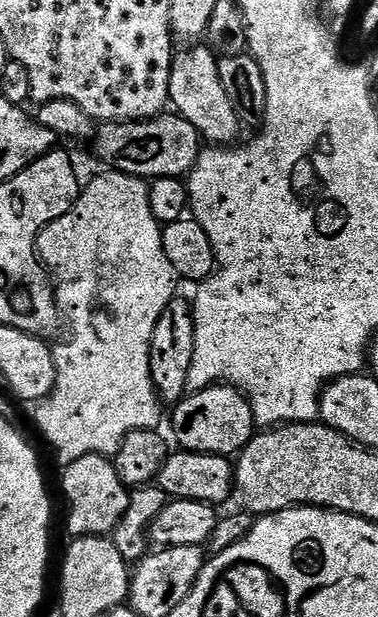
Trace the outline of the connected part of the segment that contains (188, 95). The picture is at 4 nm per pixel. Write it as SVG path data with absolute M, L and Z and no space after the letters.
M202 44L187 50L190 50L187 54L175 53L170 64L169 105L173 107L179 118L188 120L188 124L192 124L192 128L196 128L207 143L237 143L240 114L233 98L228 96L220 80L218 58L213 50Z

